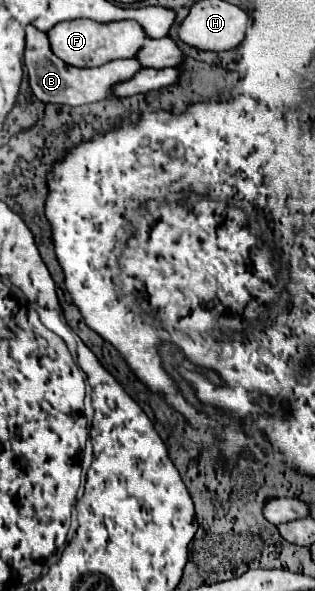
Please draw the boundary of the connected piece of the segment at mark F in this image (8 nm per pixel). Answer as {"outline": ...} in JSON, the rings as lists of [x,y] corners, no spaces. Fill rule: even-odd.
{"outline":[[[66,20],[50,28],[46,34],[50,40],[52,52],[66,64],[80,66],[80,68],[102,66],[118,58],[132,58],[144,44],[144,40],[148,40],[144,30],[132,20],[122,20],[122,22],[112,22],[112,24],[98,24],[92,20]]]}

